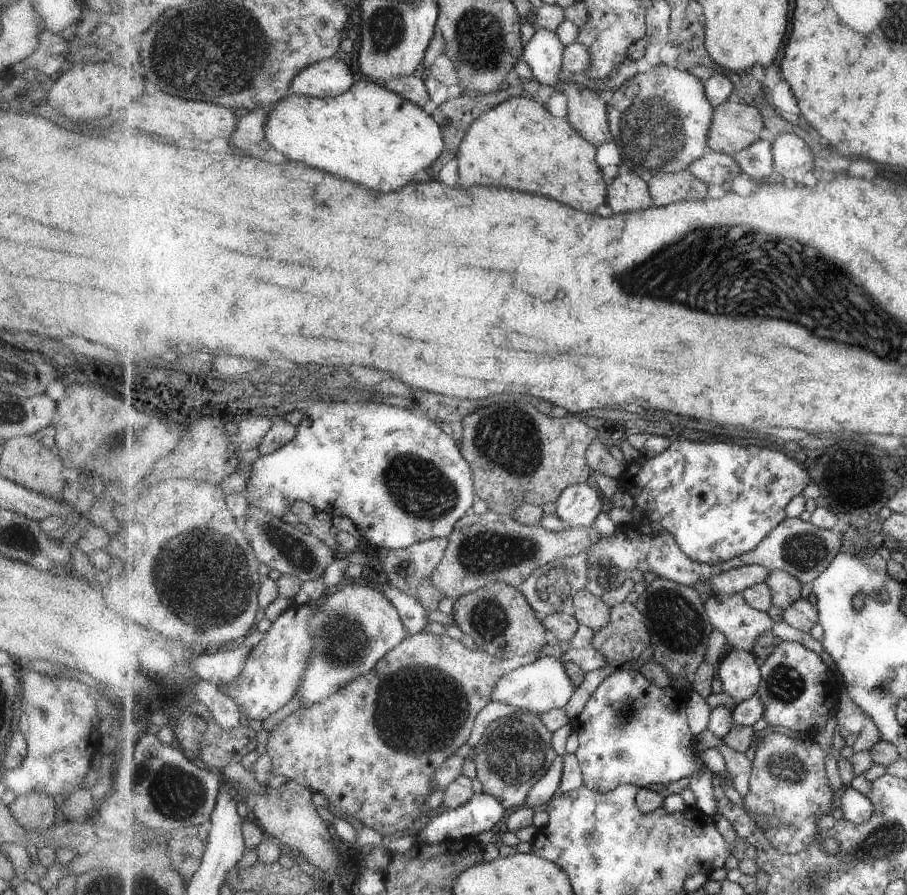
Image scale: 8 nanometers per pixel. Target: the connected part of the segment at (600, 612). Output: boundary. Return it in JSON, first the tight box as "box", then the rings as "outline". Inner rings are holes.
{"box":[574,590,612,632],"outline":[[[581,590],[574,600],[574,615],[580,622],[591,628],[593,632],[601,630],[612,622],[612,608],[591,590]]]}

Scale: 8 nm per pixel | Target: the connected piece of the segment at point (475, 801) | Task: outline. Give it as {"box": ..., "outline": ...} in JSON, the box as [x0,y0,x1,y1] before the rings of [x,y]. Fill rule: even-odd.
{"box":[417,793,510,843],"outline":[[[489,793],[475,796],[456,809],[448,809],[435,816],[417,836],[421,842],[438,843],[446,840],[463,840],[492,830],[497,822],[504,820],[510,812]]]}

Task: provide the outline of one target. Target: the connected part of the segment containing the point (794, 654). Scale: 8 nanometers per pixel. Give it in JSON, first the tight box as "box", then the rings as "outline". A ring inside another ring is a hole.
{"box":[757,641,840,734],"outline":[[[783,641],[775,652],[761,662],[763,675],[757,694],[765,704],[765,718],[775,730],[782,728],[813,734],[830,728],[838,714],[840,680],[838,673],[827,668],[817,652],[801,642]]]}

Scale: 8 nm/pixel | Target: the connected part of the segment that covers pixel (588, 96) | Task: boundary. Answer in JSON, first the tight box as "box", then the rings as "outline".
{"box":[564,82,613,146],"outline":[[[565,82],[564,92],[568,96],[568,119],[593,143],[601,146],[605,142],[613,142],[608,117],[608,102],[592,88],[584,88],[579,84]]]}

